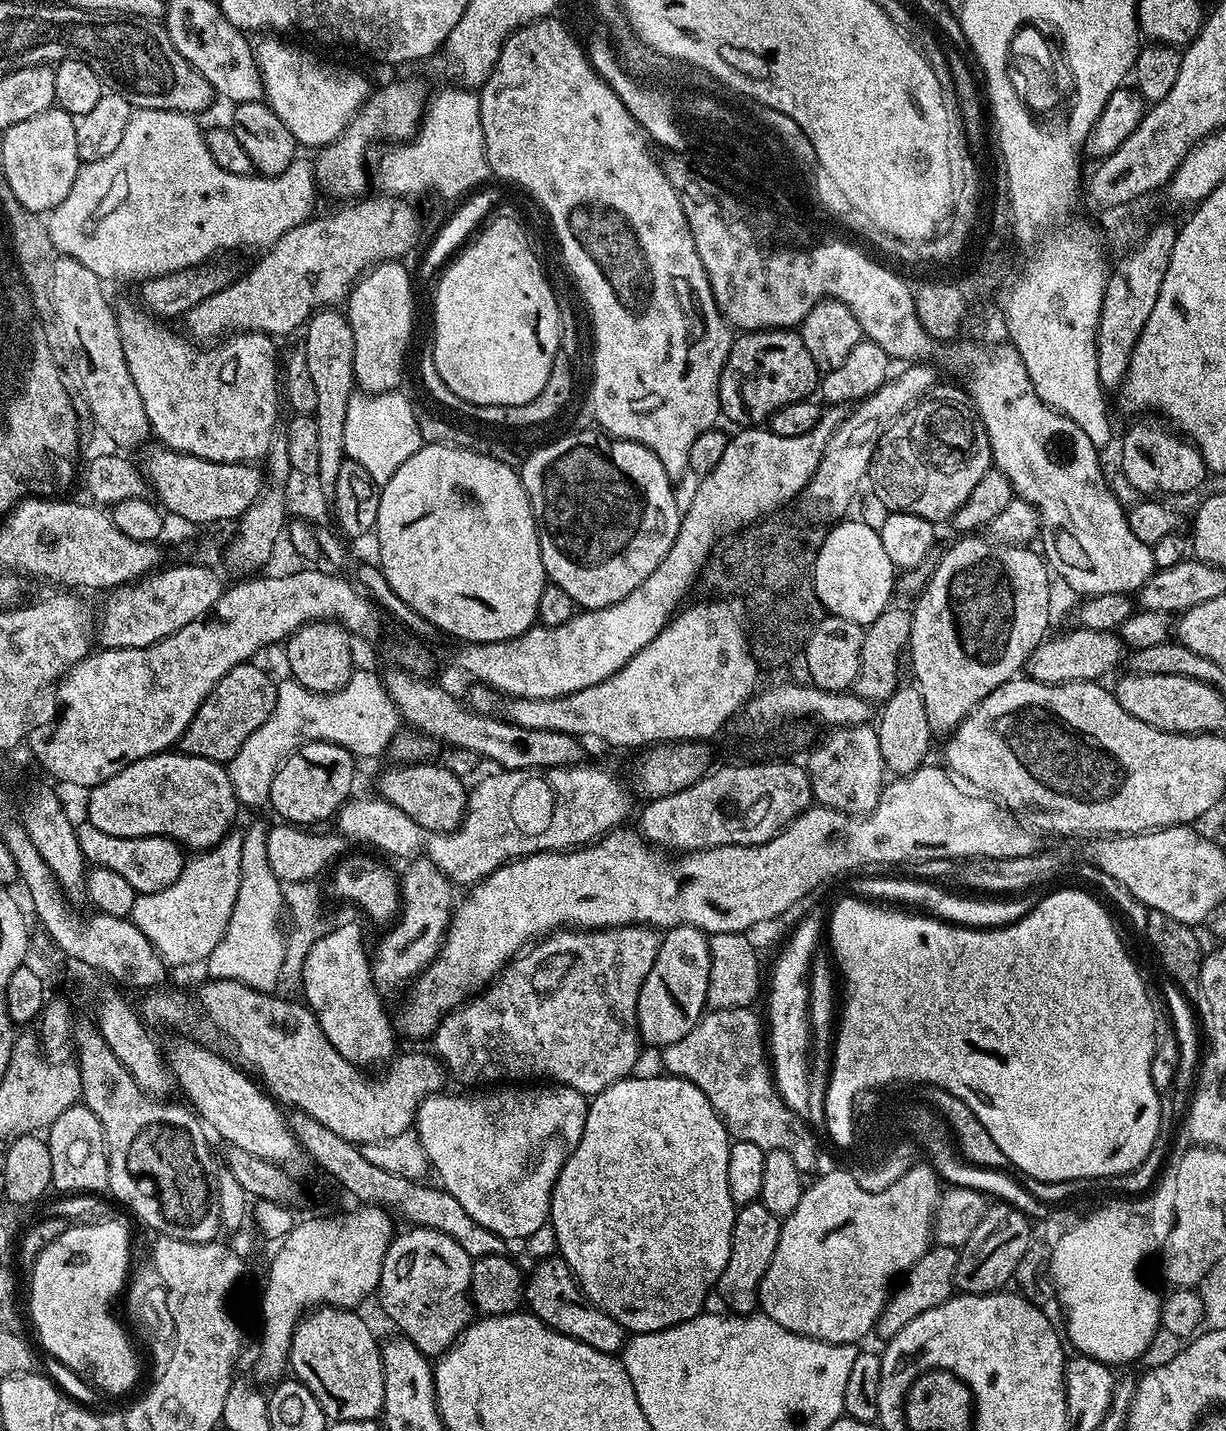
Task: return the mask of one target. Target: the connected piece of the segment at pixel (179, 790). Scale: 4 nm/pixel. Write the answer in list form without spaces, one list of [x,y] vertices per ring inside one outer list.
[[[169,750],[167,752],[160,752],[157,756],[142,758],[130,766],[118,770],[118,774],[106,778],[106,782],[97,784],[95,788],[87,793],[87,796],[88,816],[86,816],[86,820],[87,823],[98,826],[98,830],[106,830],[106,834],[114,834],[115,836],[166,836],[168,839],[176,841],[177,844],[188,850],[203,850],[214,847],[223,836],[228,835],[230,829],[235,825],[232,823],[236,820],[236,808],[238,809],[235,788],[232,785],[231,778],[228,776],[227,767],[222,764],[216,764],[214,761],[207,760],[206,758],[186,756],[179,750]]]

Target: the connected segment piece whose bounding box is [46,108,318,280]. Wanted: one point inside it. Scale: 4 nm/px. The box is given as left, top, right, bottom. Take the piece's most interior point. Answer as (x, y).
(159, 202)

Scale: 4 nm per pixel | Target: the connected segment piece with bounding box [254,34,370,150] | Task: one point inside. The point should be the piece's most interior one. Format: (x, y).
(316, 102)

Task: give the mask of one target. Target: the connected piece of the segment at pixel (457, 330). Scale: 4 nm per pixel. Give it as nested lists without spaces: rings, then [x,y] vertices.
[[[510,214],[507,218],[500,220],[500,223],[490,222],[487,227],[481,229],[474,237],[476,244],[469,239],[472,248],[464,245],[468,252],[464,256],[459,256],[458,262],[450,266],[448,275],[438,282],[434,289],[436,295],[436,341],[431,341],[430,347],[433,350],[434,362],[437,363],[438,373],[442,376],[442,382],[450,386],[458,398],[462,398],[471,404],[497,404],[498,406],[518,406],[530,402],[546,386],[546,378],[550,378],[550,366],[554,362],[556,353],[560,350],[559,334],[561,332],[560,310],[556,304],[556,293],[554,285],[544,277],[544,268],[540,265],[540,260],[536,257],[536,252],[532,249],[532,244],[528,241],[529,233],[526,228],[516,228],[515,215]]]

